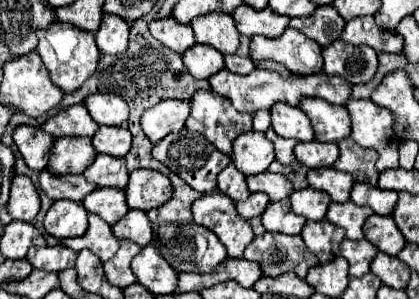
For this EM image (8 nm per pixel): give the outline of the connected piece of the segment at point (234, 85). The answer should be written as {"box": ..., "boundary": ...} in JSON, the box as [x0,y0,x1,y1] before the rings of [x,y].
{"box":[210,69,350,113],"boundary":[[[228,69],[218,71],[210,79],[212,91],[230,99],[234,109],[240,113],[256,113],[260,109],[270,109],[274,103],[288,103],[288,105],[298,105],[300,97],[320,97],[332,105],[346,105],[350,95],[350,83],[340,77],[332,77],[326,73],[316,73],[316,75],[304,75],[304,77],[282,77],[278,73],[270,73],[266,69],[254,69],[250,75],[236,75],[230,73]]]}

